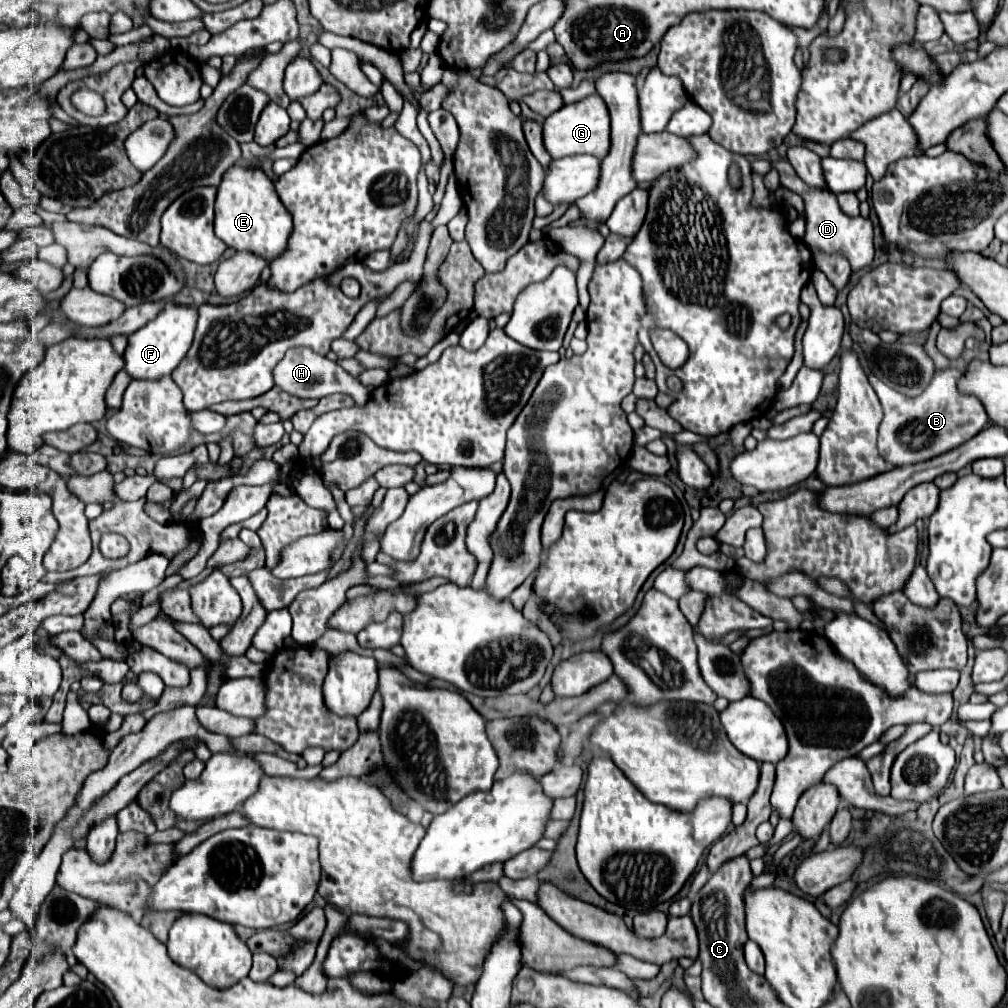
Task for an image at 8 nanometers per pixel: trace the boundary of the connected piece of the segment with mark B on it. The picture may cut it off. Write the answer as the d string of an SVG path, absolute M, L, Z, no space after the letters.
M961 368L935 372L929 388L925 388L925 392L915 398L893 392L879 378L869 376L869 382L883 406L883 422L879 426L879 454L887 462L895 466L925 462L965 444L969 438L977 436L983 430L983 426L987 424L987 412L977 398L963 396L957 390L961 374Z

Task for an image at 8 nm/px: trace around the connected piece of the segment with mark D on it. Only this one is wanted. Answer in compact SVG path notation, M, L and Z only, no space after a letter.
M771 160L771 168L775 168L779 172L781 178L781 186L797 192L803 198L805 204L805 236L803 242L813 248L813 250L825 250L825 252L841 252L843 256L847 256L847 260L851 262L853 270L861 270L871 266L873 262L873 224L871 220L865 220L861 216L857 218L849 218L847 214L843 214L843 210L837 206L837 198L833 192L827 190L813 190L811 186L805 186L801 182L801 178L797 178L797 174L791 170L787 160Z

